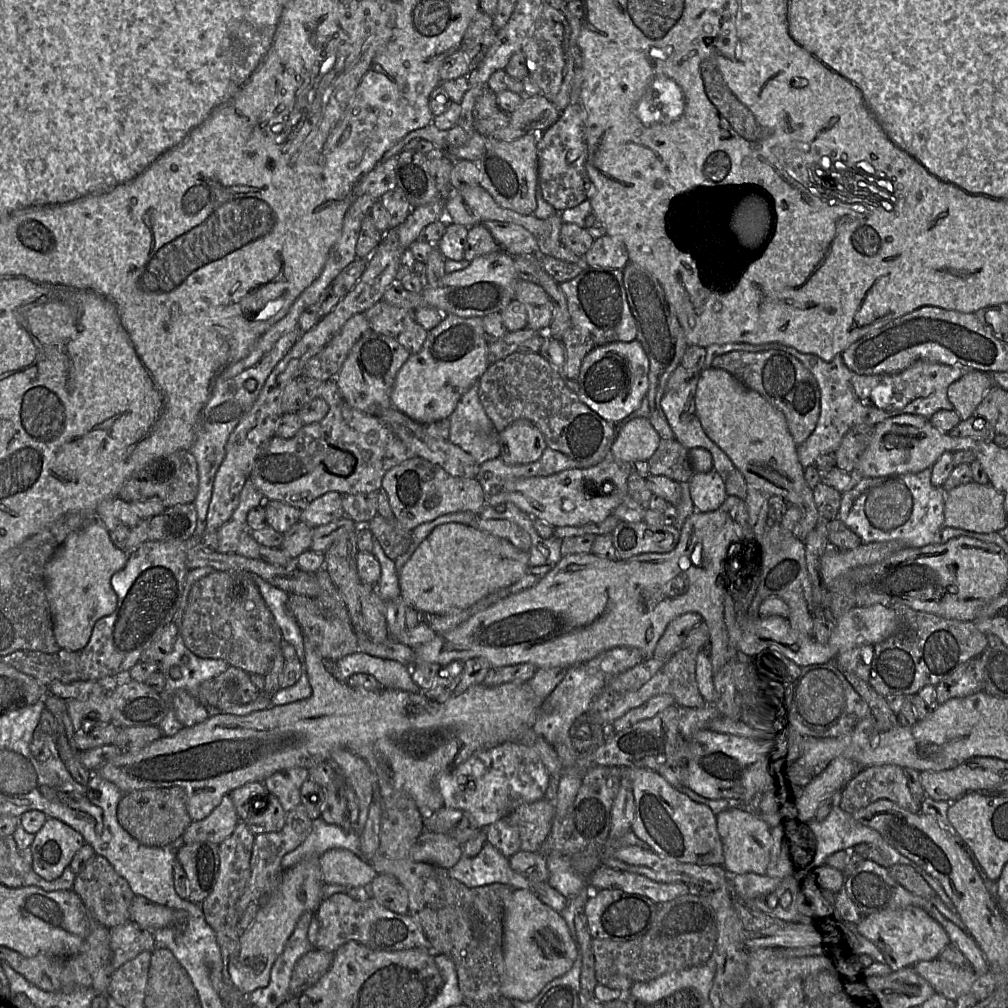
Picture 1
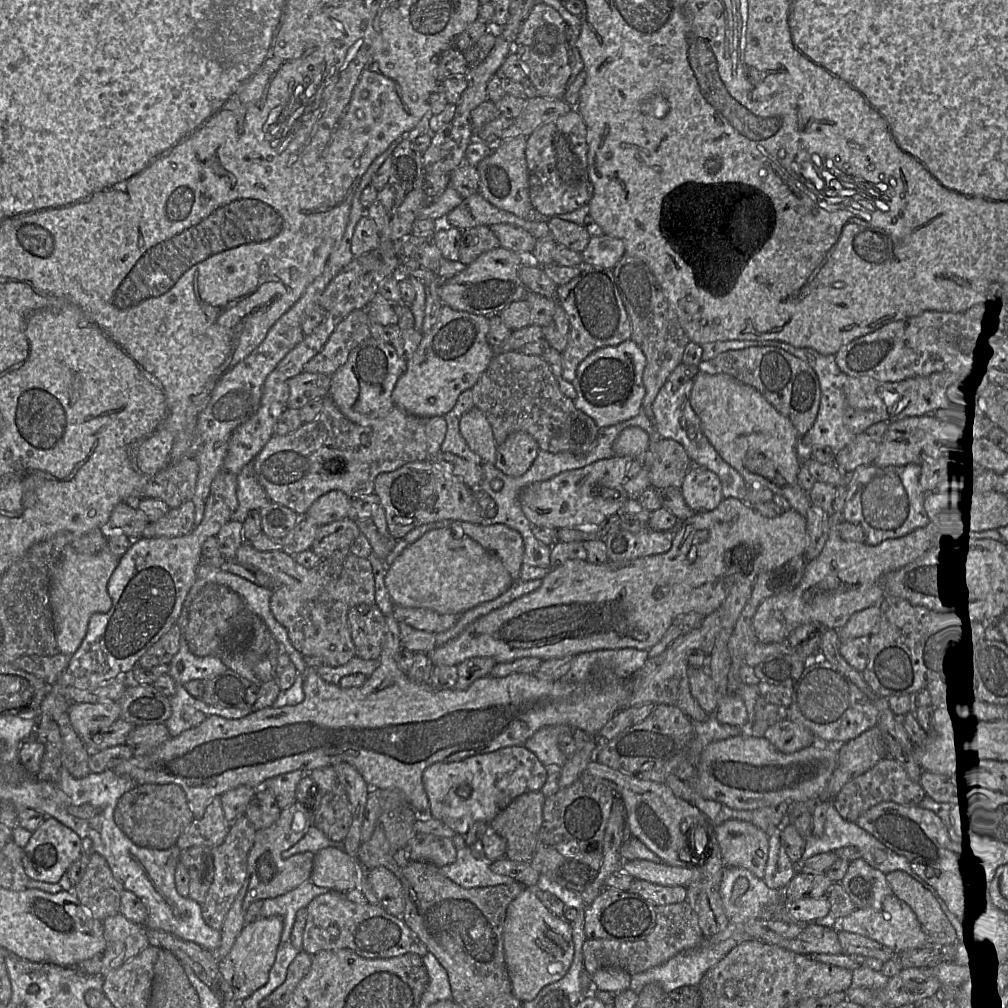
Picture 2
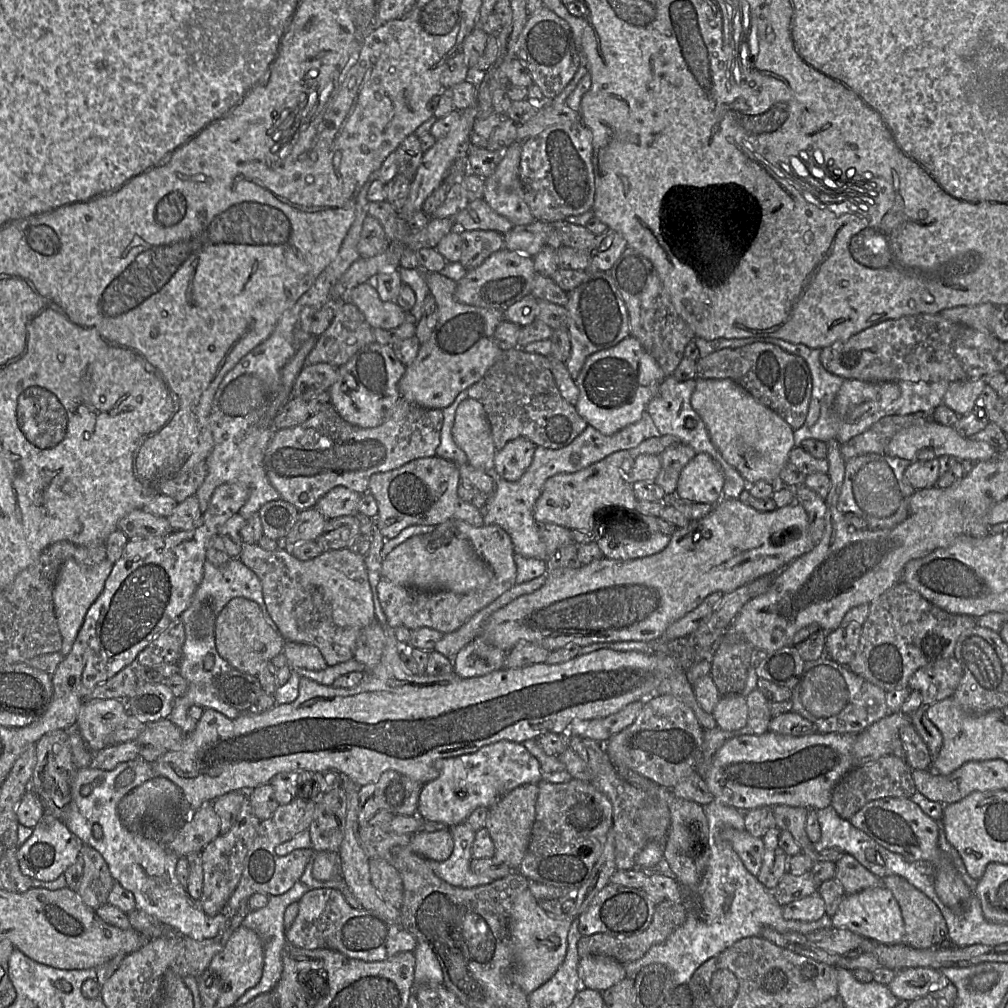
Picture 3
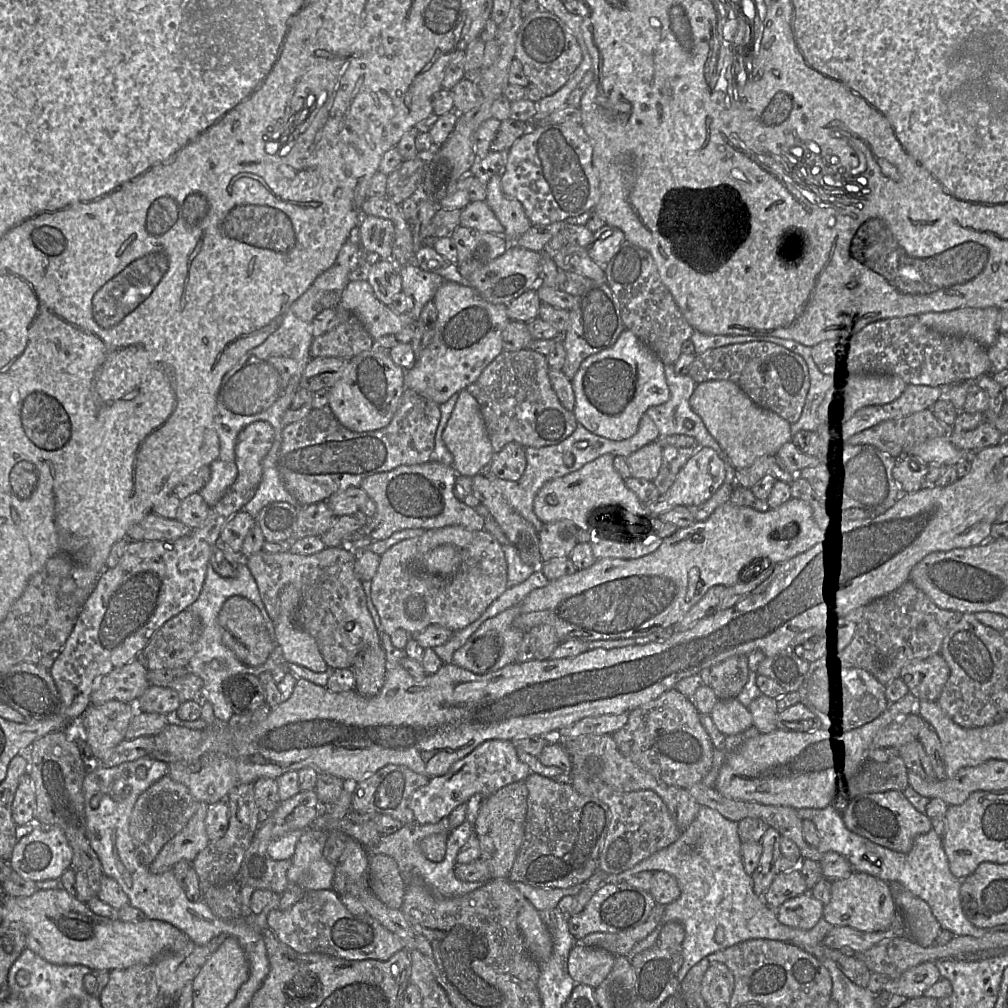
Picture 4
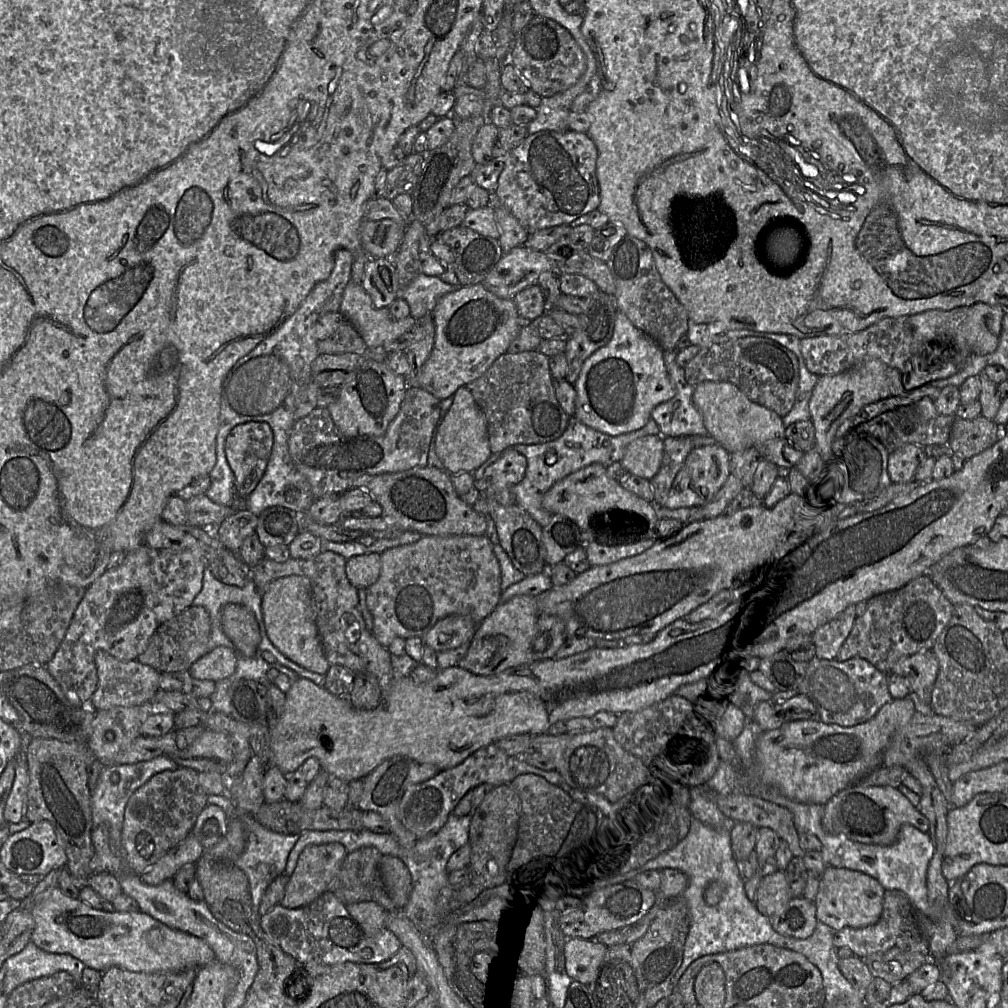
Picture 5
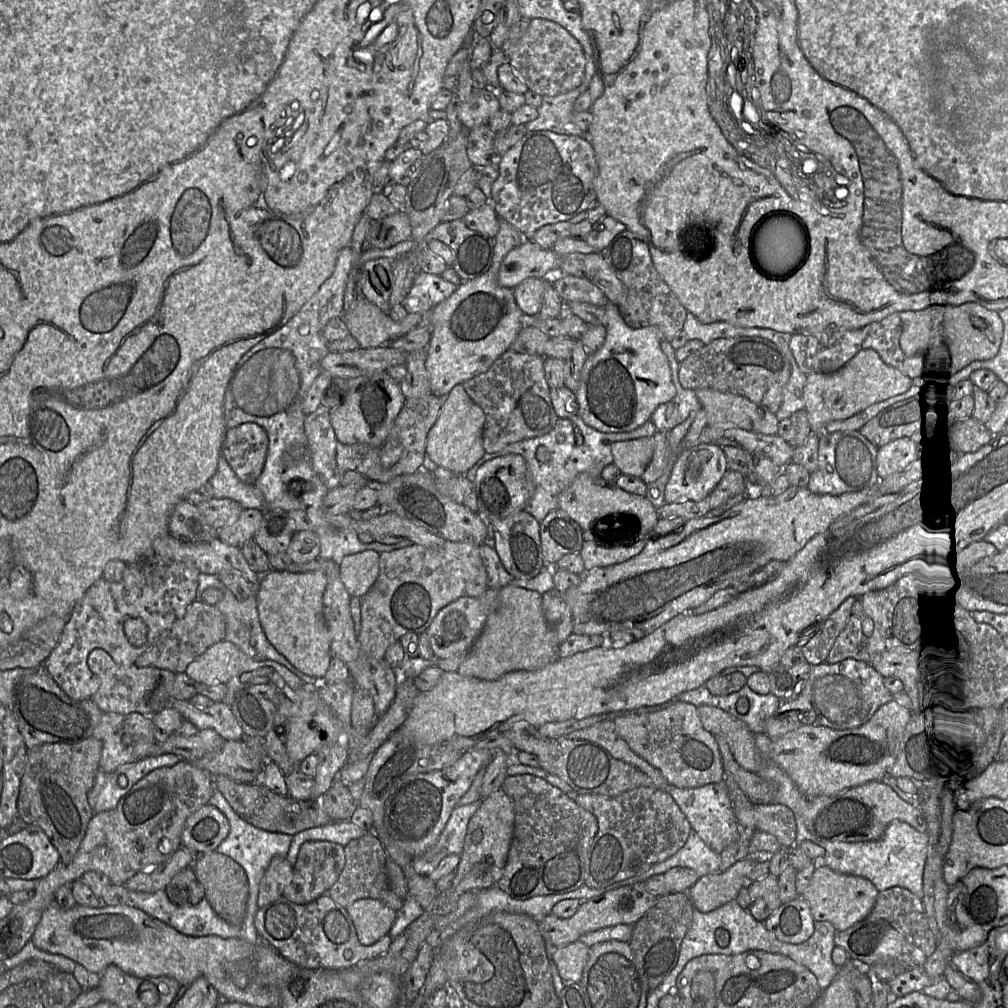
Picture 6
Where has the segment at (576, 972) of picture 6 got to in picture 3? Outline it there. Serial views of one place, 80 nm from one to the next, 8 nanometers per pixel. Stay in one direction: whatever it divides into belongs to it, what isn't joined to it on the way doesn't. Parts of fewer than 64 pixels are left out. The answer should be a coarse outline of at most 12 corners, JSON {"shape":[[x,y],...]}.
{"shape":[[603,955],[580,958],[583,987],[599,992],[626,978],[624,965]]}

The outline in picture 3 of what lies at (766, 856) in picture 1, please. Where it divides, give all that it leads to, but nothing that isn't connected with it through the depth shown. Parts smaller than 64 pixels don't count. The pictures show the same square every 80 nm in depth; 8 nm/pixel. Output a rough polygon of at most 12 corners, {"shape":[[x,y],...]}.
{"shape":[[723,828],[747,870],[757,876],[764,856],[763,837]]}

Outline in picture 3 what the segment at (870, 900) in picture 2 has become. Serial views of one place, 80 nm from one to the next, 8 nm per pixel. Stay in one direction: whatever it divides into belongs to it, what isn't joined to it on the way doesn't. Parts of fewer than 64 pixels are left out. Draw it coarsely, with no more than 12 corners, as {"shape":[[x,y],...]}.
{"shape":[[843,854],[834,879],[846,894],[882,884],[855,857]]}

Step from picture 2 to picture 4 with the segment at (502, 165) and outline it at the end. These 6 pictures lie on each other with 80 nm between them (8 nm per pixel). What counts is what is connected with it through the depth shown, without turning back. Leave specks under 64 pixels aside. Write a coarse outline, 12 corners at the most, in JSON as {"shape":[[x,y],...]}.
{"shape":[[502,173],[486,184],[486,203],[510,243],[531,226],[523,205],[506,196]]}

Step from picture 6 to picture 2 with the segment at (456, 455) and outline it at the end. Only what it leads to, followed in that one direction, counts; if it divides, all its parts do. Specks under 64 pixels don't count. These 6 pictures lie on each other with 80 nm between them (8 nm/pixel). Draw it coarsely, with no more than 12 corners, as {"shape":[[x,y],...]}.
{"shape":[[473,407],[459,430],[483,463],[495,463],[498,445],[487,417]]}

